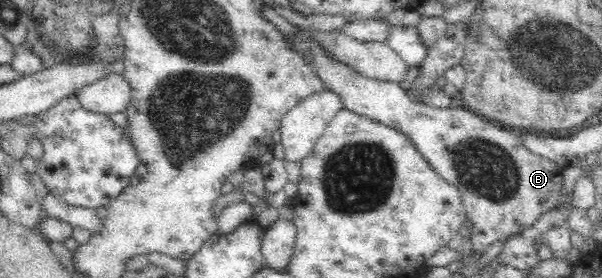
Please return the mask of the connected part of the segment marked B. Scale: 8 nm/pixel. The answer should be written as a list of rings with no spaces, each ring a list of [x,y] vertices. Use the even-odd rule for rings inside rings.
[[[304,31],[299,34],[299,38],[289,38],[289,41],[291,41],[294,50],[297,50],[309,63],[313,64],[313,69],[321,75],[326,88],[333,89],[341,95],[343,106],[405,135],[417,152],[433,167],[433,170],[459,191],[466,210],[466,218],[472,222],[471,249],[478,259],[483,254],[487,254],[491,244],[503,242],[511,236],[517,236],[525,228],[533,226],[543,214],[547,214],[559,206],[561,196],[563,196],[563,188],[565,188],[563,166],[533,153],[525,145],[521,132],[509,132],[509,130],[503,130],[495,124],[489,124],[487,119],[463,108],[459,103],[455,103],[449,108],[435,108],[427,106],[415,98],[411,100],[397,81],[370,79],[356,74],[344,64],[329,59]]]

